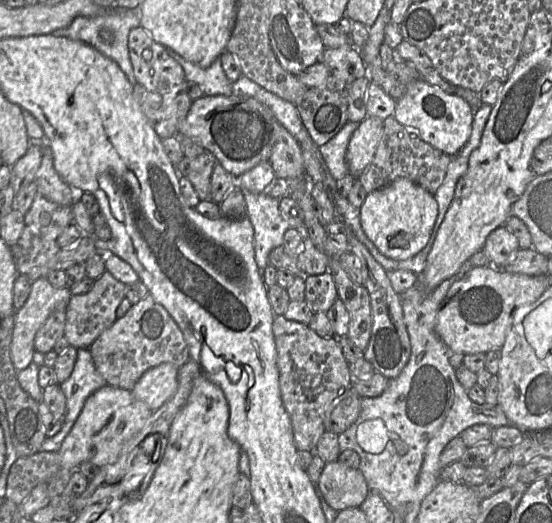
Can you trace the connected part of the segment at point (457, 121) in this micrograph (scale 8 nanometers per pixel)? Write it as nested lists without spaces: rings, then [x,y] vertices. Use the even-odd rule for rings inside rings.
[[[420,79],[407,85],[403,96],[396,100],[394,111],[394,117],[400,124],[415,131],[423,141],[450,156],[456,156],[468,142],[472,133],[474,114],[472,107],[462,97],[447,93]]]

